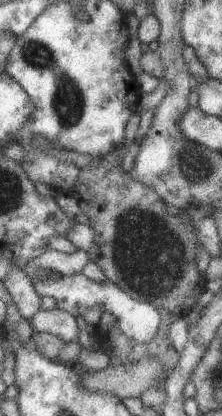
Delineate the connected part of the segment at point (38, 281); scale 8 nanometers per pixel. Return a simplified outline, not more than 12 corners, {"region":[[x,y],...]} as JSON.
{"region":[[35,272],[40,297],[74,317],[92,306],[115,314],[129,340],[148,342],[160,314],[113,284],[80,272]]}

